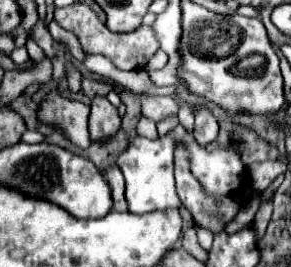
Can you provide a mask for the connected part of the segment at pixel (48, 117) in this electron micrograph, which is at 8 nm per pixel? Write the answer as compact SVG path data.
M57 91L47 95L39 111L39 119L43 123L61 127L69 140L81 149L91 145L89 131L87 131L87 117L89 117L89 105L63 99Z

